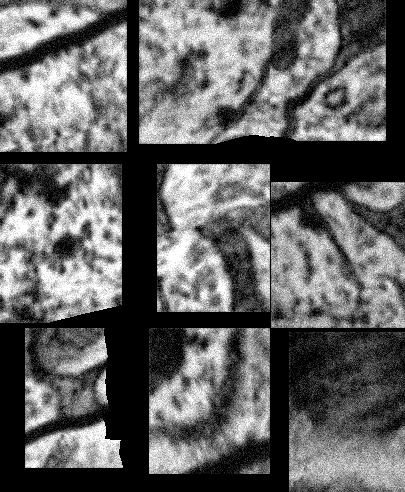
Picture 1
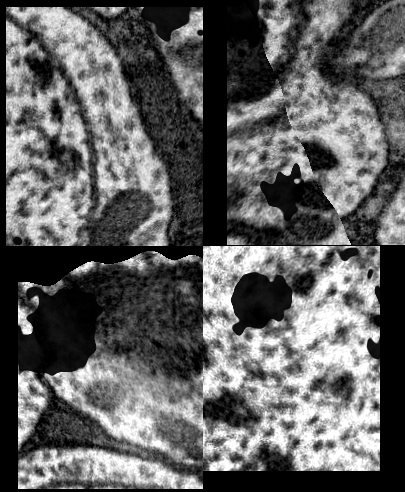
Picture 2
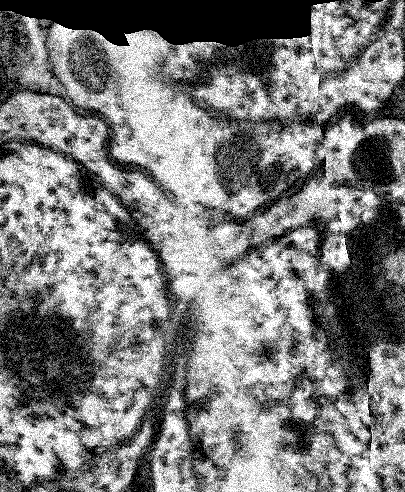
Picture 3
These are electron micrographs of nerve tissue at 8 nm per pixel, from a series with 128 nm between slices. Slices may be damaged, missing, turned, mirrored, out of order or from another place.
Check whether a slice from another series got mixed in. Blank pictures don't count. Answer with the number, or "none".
none

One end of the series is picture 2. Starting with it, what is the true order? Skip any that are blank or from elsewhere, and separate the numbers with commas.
2, 1, 3

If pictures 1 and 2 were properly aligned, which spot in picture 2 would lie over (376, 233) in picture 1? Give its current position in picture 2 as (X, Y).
(95, 37)

